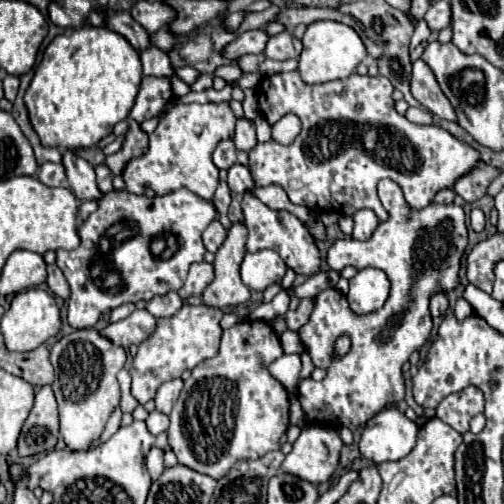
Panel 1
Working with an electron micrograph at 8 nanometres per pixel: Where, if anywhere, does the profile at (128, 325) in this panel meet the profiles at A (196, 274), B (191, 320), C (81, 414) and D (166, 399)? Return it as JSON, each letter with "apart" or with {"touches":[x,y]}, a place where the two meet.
{"A":"apart","B":{"touches":[151,334]},"C":{"touches":[111,340]},"D":"apart"}

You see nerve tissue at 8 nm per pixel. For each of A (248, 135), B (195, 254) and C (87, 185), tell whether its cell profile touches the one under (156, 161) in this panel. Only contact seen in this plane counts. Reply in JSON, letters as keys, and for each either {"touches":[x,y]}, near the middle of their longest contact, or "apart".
{"A":{"touches":[234,128]},"B":{"touches":[187,189]},"C":"apart"}

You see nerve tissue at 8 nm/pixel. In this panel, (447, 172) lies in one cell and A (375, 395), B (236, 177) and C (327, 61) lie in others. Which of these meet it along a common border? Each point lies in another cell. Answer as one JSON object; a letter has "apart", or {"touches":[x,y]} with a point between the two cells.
{"A":{"touches":[403,198]},"B":{"touches":[251,175]},"C":{"touches":[324,81]}}

